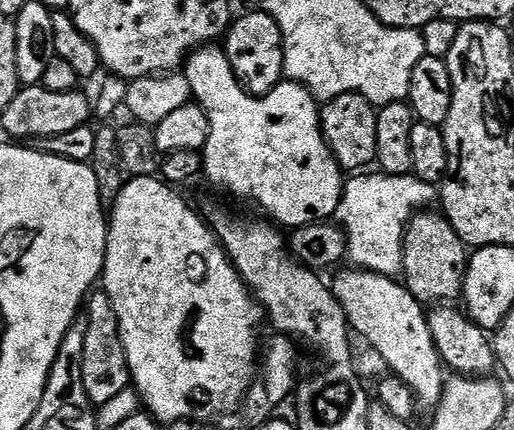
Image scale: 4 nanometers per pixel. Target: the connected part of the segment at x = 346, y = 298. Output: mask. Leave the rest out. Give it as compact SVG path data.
M337 271L336 281L330 284L346 314L349 329L357 337L360 335L384 359L391 375L410 386L421 409L435 410L444 393L446 372L430 338L425 305L418 303L414 294L410 294L410 290L399 279L377 272L351 271Z

